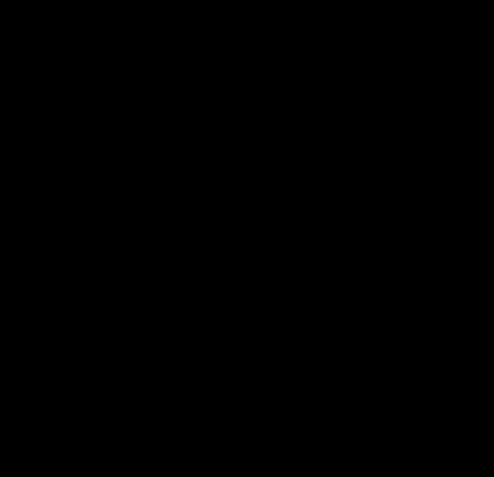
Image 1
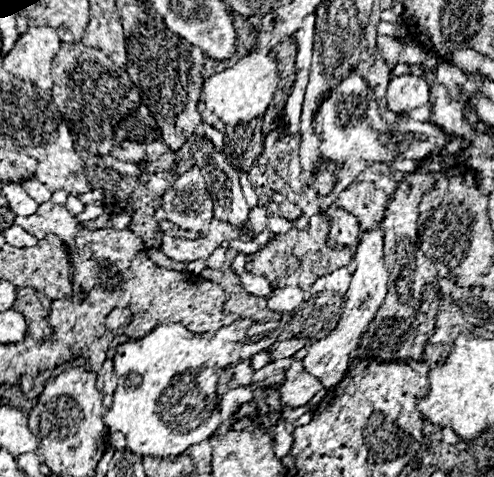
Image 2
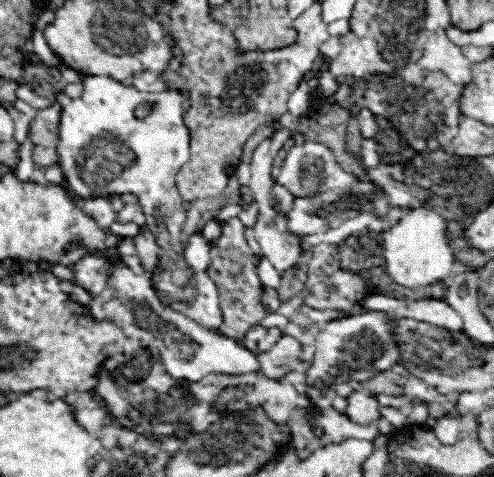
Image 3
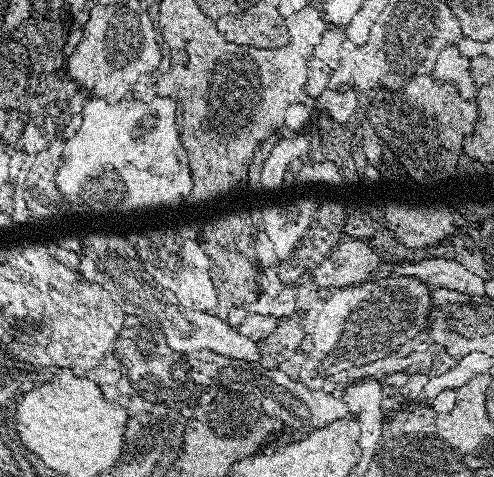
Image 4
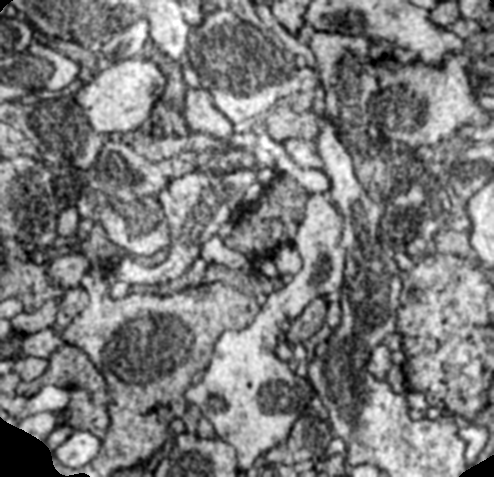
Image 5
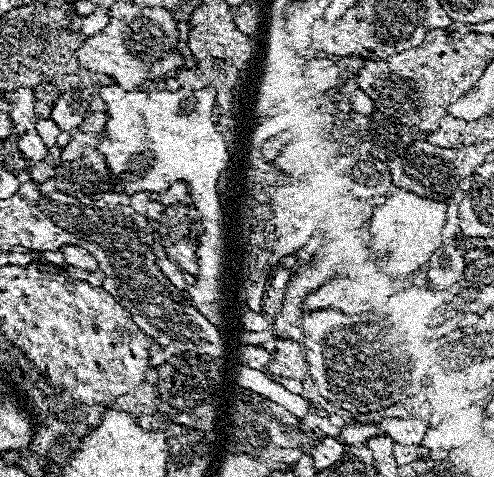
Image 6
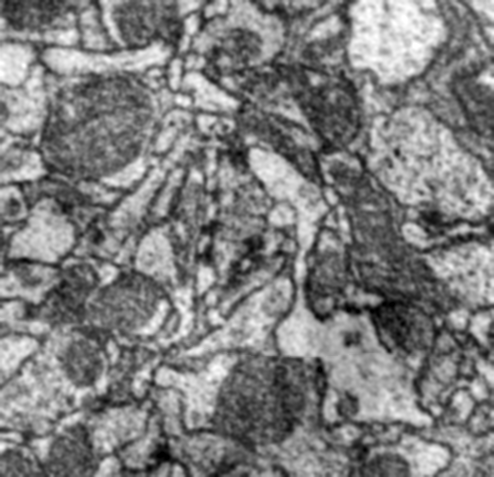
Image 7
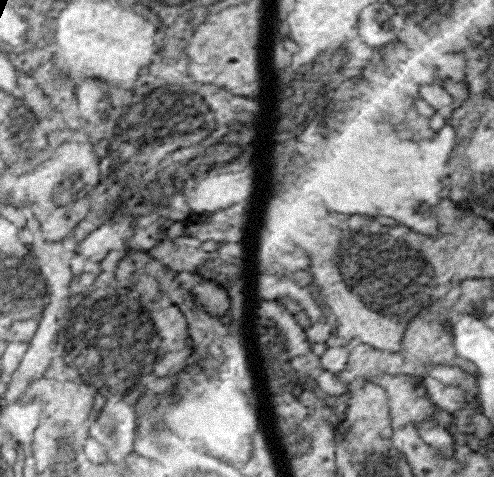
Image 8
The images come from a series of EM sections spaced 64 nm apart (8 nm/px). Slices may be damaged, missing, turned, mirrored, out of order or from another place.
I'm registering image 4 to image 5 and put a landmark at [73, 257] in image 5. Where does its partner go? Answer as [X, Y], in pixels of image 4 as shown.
[350, 117]

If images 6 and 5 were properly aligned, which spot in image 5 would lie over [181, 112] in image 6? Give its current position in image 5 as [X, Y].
[217, 403]

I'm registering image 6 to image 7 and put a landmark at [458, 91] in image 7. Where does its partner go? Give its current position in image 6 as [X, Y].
[56, 422]

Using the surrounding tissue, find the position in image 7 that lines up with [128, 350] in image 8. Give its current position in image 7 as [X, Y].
[90, 151]

